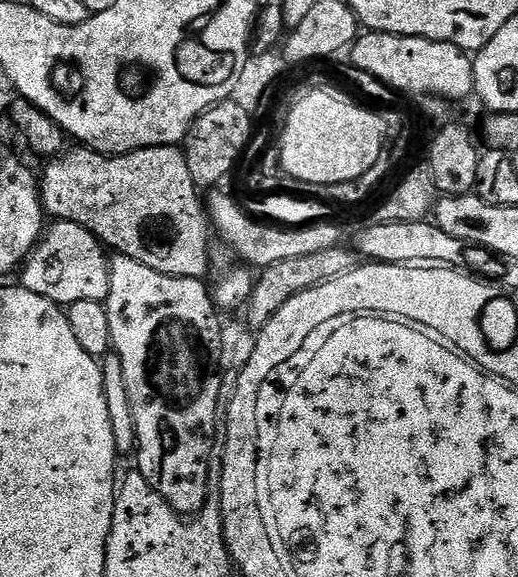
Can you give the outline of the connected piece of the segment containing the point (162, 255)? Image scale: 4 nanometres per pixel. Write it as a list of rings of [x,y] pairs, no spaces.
[[[154,145],[122,155],[96,153],[86,147],[75,148],[79,149],[48,160],[51,162],[47,170],[41,173],[41,196],[48,218],[72,221],[85,227],[108,250],[121,257],[137,259],[137,263],[145,263],[145,267],[153,267],[153,271],[161,271],[161,275],[206,278],[207,268],[211,265],[213,233],[209,228],[204,198],[199,198],[200,186],[195,184],[182,148]]]

